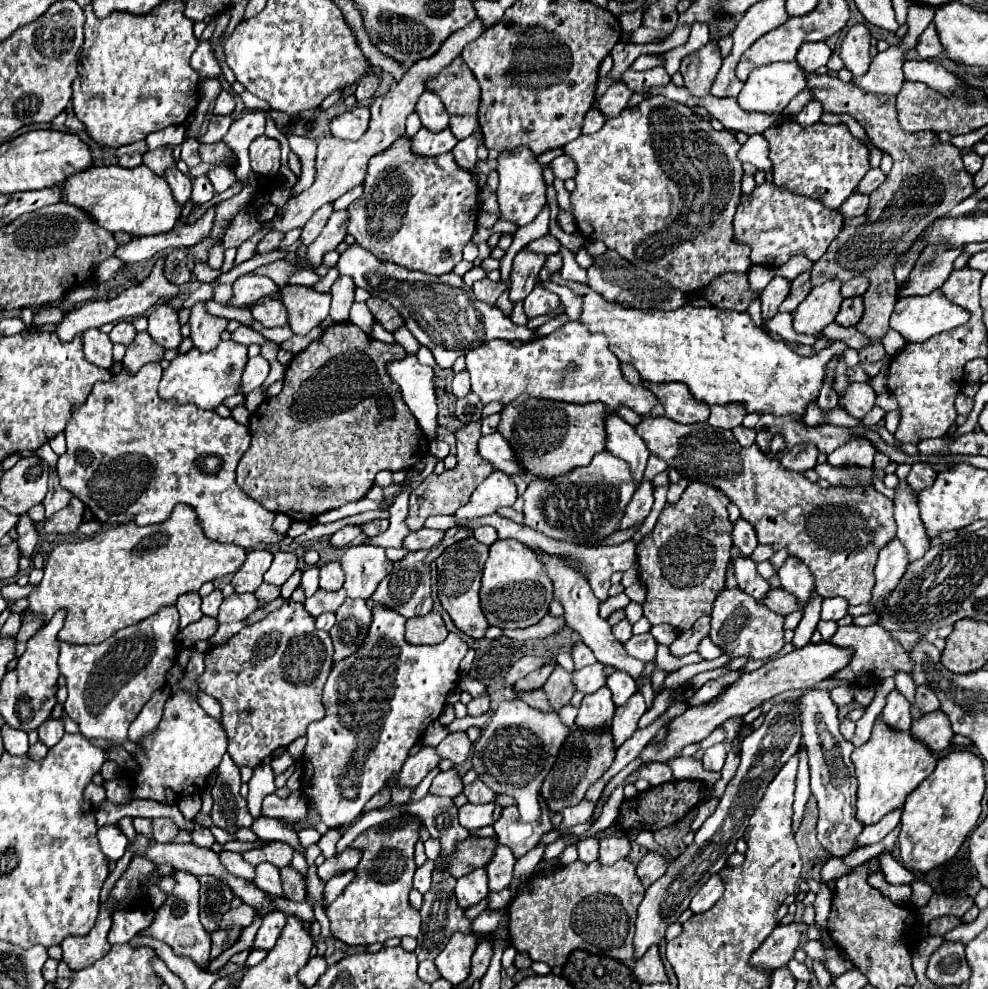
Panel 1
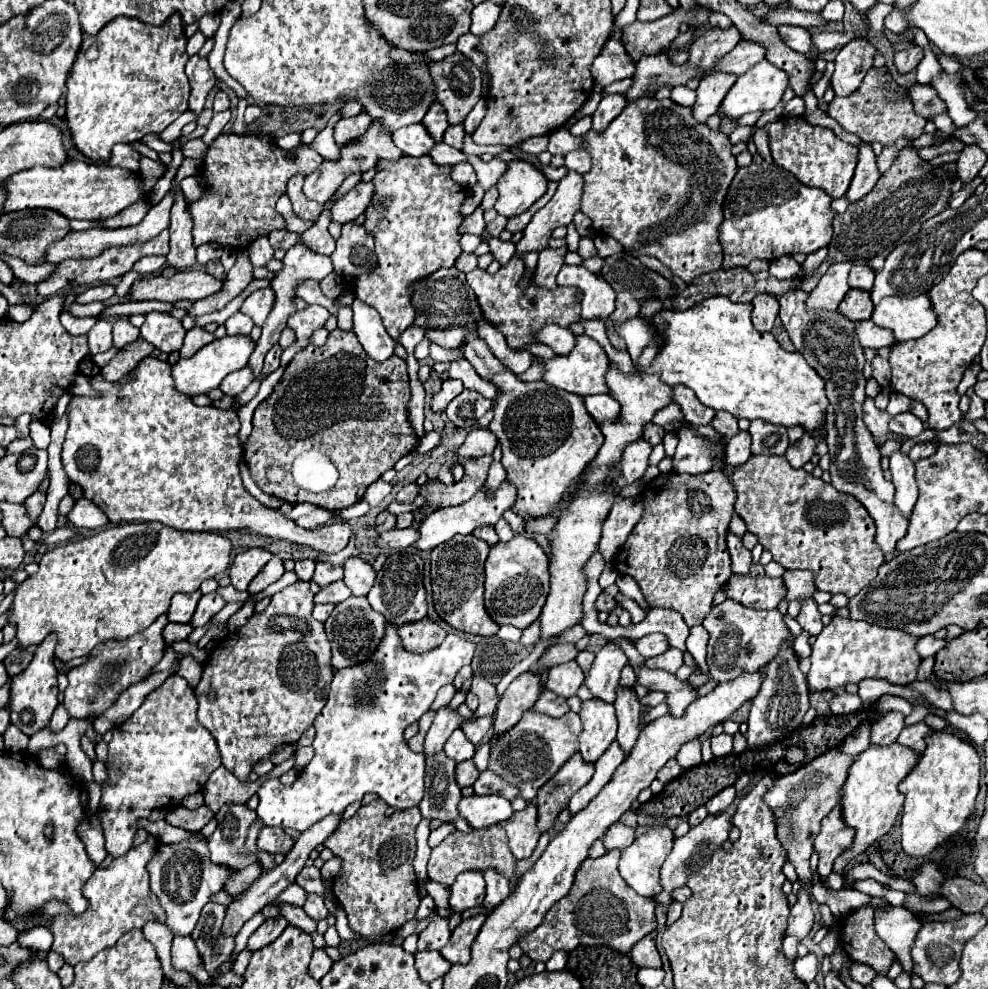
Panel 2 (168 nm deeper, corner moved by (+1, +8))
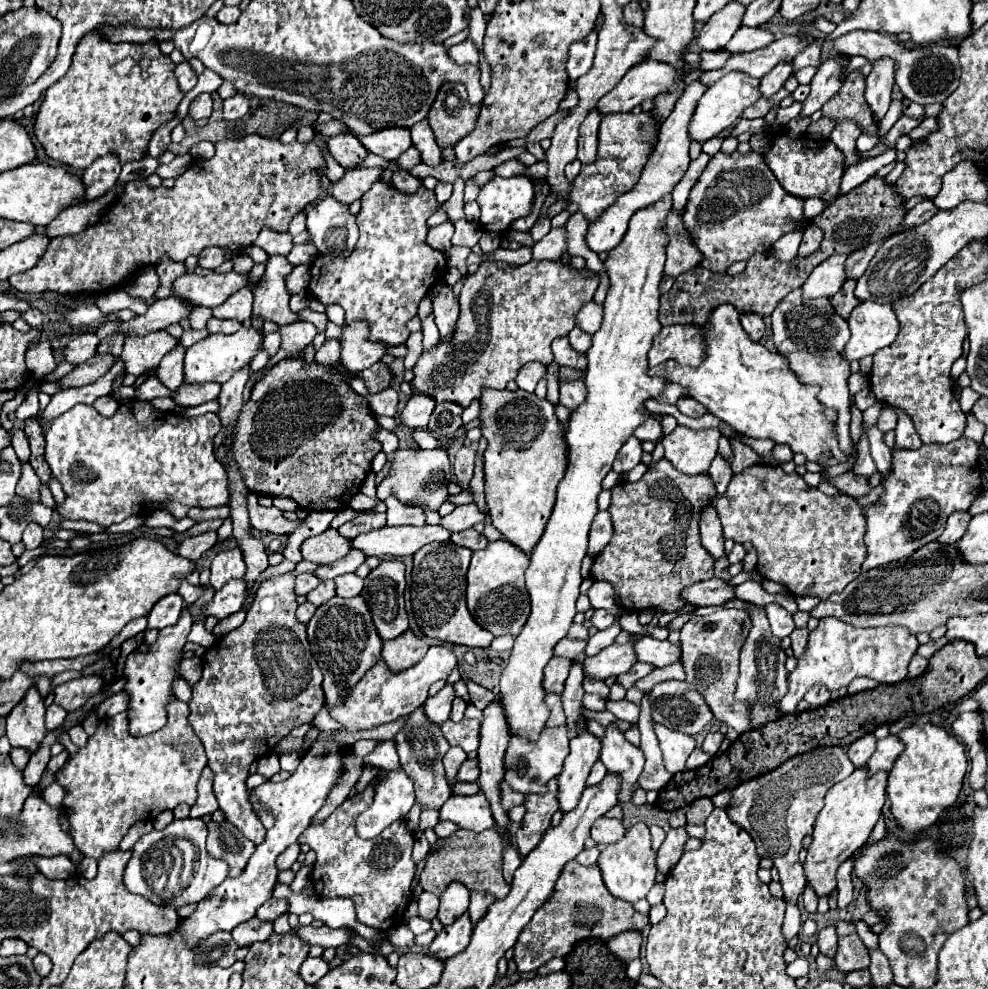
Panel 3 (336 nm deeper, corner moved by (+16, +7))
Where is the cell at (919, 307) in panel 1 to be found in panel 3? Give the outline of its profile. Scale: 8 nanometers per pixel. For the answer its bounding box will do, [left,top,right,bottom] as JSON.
[844,301,900,361]

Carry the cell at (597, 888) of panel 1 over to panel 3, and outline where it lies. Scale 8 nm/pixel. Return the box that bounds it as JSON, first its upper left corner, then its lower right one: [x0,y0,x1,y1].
[514,859,648,971]

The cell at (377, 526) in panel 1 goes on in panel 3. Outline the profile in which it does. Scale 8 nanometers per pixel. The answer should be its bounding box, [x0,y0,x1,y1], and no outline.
[338,513,386,539]

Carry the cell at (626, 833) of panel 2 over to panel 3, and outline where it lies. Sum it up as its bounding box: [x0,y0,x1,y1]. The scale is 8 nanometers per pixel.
[592,817,626,845]

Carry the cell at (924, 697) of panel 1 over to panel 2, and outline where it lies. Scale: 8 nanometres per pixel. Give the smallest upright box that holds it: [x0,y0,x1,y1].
[917,658,935,682]

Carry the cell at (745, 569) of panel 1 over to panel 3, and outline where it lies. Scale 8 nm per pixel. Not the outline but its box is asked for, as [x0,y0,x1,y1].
[700,503,724,559]

